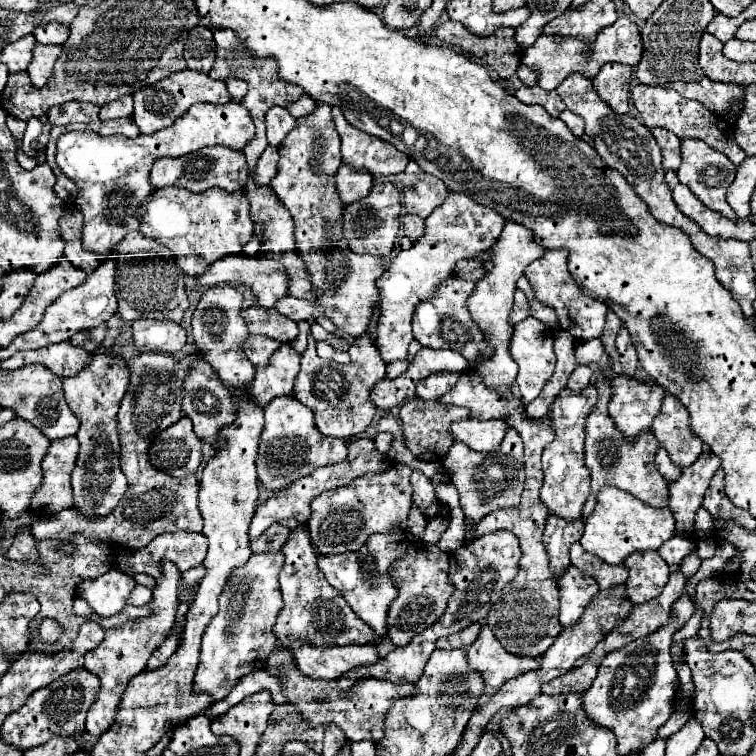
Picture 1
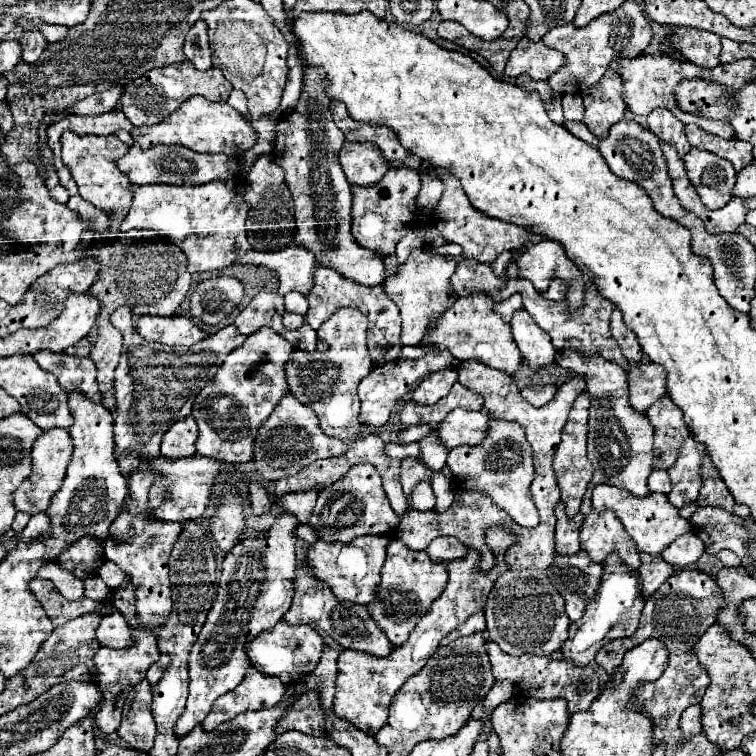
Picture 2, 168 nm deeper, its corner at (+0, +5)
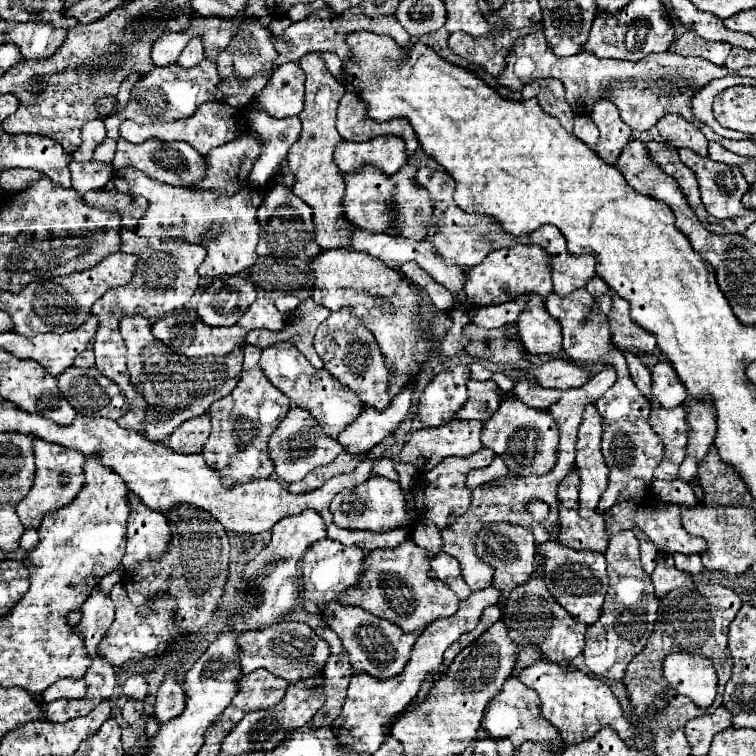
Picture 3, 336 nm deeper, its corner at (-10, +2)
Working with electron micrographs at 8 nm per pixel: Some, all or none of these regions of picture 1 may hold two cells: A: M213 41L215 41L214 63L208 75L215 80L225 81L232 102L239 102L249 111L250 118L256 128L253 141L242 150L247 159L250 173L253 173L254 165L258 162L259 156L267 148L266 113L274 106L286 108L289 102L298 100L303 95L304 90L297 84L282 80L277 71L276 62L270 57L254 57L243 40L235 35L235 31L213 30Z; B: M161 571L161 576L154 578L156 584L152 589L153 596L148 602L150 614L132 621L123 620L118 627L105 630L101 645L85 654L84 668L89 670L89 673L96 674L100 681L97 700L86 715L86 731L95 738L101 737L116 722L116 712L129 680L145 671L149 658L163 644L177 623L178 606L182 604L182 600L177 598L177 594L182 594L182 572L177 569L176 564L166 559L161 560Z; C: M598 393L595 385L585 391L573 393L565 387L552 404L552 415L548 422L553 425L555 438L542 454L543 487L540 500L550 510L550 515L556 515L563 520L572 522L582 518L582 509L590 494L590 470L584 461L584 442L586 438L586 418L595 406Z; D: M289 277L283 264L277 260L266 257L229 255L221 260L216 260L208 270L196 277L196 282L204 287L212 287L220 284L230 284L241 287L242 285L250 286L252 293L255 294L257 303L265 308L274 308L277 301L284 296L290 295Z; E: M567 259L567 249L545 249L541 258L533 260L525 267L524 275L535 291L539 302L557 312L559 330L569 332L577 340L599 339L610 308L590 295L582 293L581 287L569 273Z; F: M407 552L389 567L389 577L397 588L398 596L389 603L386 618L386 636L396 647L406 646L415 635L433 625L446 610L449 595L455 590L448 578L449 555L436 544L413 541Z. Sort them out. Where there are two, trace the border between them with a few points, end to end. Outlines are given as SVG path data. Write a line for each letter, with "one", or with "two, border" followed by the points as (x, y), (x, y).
A: two, border (226, 81), (230, 77), (237, 78), (245, 83), (247, 91), (240, 100), (240, 103)
B: one
C: one
D: one
E: one
F: one

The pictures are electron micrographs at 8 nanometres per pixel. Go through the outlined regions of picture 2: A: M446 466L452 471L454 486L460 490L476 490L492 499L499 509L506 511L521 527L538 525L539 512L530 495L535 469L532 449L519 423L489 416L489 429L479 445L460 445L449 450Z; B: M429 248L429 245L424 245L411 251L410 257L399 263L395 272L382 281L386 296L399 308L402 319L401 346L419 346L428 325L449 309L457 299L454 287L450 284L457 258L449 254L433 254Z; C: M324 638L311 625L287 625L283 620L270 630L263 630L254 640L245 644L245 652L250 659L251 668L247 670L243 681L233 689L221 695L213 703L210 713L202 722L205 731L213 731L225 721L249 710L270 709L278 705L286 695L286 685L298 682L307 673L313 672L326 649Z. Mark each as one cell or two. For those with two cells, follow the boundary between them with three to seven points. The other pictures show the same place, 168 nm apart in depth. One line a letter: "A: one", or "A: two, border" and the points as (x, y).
A: one
B: one
C: two, border (251, 666), (266, 675), (276, 676), (285, 685)

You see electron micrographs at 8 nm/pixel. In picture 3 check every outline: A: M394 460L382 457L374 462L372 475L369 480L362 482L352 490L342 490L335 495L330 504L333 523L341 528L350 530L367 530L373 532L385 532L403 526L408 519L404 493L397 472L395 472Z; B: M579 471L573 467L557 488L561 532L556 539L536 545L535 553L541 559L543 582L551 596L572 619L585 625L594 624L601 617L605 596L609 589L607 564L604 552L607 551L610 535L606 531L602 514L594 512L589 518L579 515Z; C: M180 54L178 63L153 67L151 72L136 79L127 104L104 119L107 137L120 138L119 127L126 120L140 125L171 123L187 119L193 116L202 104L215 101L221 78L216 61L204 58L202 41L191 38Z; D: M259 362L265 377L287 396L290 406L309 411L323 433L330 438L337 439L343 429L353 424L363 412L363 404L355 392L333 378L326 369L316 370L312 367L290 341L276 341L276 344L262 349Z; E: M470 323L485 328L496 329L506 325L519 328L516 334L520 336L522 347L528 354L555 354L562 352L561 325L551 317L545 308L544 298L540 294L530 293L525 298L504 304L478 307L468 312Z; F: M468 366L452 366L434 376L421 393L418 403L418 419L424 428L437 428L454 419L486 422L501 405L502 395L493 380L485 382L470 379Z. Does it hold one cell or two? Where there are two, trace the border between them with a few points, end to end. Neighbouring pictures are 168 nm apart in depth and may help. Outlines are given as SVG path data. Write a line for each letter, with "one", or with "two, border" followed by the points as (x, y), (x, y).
A: two, border (372, 475), (383, 475), (397, 481)
B: two, border (555, 539), (574, 549), (592, 549), (603, 554)
C: two, border (204, 59), (189, 67), (177, 64)
D: one
E: two, border (525, 298), (524, 307), (518, 314), (514, 326)
F: two, border (469, 378), (465, 384), (467, 399), (456, 412), (456, 418)

